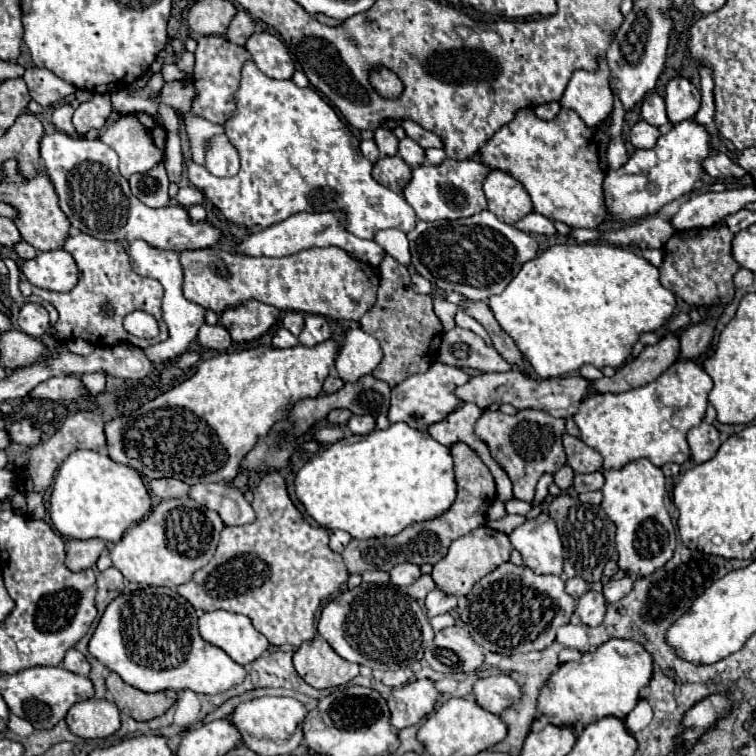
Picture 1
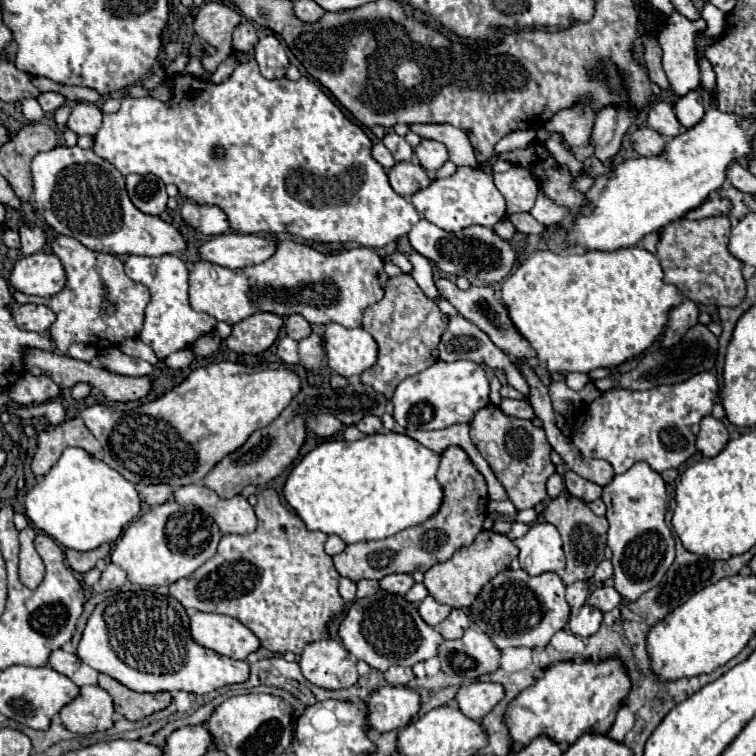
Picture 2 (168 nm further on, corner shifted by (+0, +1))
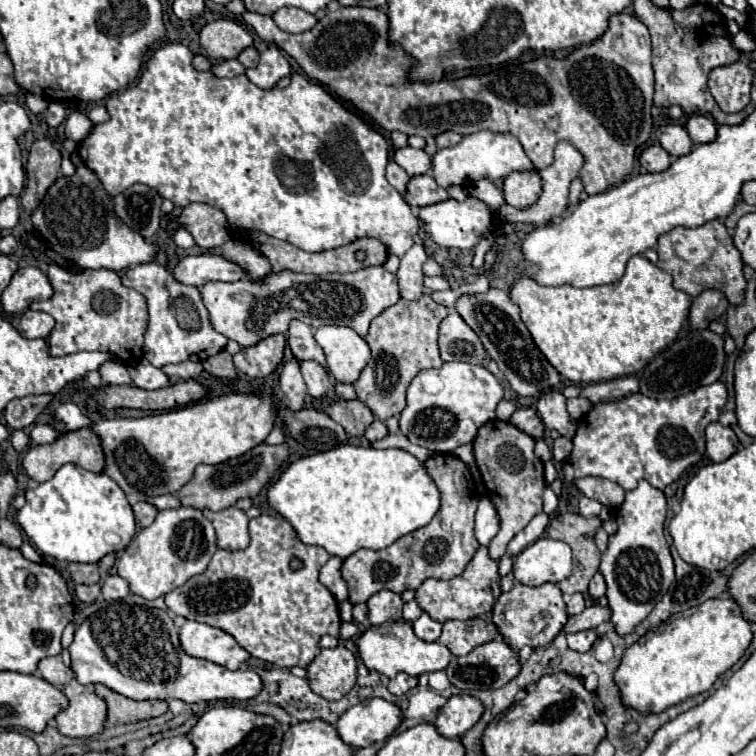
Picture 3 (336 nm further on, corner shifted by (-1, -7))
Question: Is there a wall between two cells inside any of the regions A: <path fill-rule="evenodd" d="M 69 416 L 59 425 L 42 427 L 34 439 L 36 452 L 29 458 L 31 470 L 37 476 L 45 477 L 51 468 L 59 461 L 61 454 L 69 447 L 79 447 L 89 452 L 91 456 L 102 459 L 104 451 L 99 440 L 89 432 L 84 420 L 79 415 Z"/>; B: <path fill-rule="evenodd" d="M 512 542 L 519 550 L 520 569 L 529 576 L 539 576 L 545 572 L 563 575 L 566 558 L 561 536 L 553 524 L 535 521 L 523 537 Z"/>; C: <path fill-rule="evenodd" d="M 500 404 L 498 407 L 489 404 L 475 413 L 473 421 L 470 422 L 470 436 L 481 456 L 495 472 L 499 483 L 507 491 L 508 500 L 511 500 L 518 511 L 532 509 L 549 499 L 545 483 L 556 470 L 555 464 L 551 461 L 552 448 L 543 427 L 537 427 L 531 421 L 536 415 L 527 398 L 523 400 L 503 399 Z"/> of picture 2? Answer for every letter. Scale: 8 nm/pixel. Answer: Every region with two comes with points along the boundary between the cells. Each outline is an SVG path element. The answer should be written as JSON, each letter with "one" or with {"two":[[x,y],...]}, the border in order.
{"A":"one","B":"one","C":{"two":[[498,406],[506,415],[530,419]]}}

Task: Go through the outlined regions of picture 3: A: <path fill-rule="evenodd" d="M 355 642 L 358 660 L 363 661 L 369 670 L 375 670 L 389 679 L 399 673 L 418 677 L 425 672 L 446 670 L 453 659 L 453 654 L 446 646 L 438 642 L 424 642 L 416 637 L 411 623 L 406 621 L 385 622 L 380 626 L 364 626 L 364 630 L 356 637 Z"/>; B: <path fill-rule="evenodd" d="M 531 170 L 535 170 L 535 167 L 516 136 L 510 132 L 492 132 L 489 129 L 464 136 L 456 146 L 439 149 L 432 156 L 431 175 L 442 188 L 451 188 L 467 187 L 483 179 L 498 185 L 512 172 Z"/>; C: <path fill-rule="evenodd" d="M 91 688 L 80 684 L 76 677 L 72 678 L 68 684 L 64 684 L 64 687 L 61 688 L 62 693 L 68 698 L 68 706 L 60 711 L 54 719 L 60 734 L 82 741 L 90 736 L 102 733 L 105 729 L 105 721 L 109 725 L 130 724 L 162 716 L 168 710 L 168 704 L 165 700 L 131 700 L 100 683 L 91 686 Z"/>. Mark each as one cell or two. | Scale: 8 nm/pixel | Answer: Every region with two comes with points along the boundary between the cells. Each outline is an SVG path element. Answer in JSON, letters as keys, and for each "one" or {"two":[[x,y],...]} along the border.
{"A":"one","B":"one","C":{"two":[[91,690],[105,703],[107,720]]}}

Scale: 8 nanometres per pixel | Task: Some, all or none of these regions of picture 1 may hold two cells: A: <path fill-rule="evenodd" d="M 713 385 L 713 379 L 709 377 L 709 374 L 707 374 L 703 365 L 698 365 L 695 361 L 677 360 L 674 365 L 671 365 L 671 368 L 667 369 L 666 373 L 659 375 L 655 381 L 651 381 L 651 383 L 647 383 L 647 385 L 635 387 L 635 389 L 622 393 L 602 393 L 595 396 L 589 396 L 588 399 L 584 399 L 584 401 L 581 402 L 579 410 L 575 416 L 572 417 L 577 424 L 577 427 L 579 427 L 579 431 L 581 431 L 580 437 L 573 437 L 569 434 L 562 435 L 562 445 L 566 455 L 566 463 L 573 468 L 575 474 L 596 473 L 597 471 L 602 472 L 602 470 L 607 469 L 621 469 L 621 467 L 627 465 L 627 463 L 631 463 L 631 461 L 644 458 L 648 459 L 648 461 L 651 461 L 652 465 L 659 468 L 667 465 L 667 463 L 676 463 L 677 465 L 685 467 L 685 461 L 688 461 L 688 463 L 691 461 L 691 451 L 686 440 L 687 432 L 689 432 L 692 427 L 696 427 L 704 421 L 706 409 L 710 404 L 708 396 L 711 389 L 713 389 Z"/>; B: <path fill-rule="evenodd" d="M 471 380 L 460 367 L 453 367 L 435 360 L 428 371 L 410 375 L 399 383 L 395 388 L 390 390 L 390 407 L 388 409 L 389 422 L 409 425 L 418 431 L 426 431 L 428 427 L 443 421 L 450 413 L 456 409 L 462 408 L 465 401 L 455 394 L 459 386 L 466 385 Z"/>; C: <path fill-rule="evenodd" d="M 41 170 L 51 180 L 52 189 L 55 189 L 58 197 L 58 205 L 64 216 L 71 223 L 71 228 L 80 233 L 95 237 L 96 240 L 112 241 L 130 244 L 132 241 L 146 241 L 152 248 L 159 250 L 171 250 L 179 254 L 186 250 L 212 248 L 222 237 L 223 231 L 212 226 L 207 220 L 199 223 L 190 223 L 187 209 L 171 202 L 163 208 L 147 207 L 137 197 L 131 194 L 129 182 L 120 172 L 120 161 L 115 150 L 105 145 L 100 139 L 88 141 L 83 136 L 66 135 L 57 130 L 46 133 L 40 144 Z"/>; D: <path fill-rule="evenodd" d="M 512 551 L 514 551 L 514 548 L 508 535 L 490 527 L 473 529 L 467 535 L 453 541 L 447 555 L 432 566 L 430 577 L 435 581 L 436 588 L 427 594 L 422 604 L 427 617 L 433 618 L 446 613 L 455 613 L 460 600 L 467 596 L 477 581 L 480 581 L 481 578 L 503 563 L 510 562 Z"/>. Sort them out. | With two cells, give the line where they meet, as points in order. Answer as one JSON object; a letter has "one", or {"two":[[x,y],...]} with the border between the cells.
{"A":{"two":[[580,437],[585,444],[594,448],[600,454],[603,460],[603,469]]},"B":"one","C":"one","D":{"two":[[435,588],[439,588],[459,600]]}}

